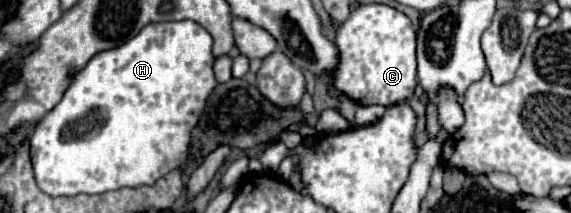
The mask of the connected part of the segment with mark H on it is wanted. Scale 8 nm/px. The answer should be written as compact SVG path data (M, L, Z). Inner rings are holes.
M191 19L179 21L179 23L149 23L147 27L143 27L143 31L139 31L139 35L135 35L135 39L129 39L127 43L121 43L119 47L115 47L115 51L99 51L99 55L95 55L95 59L91 59L91 63L87 63L87 67L83 67L83 71L79 71L69 89L63 93L63 99L41 119L41 123L35 127L35 131L29 137L31 143L31 163L33 163L33 171L35 171L35 179L37 185L41 187L41 191L45 191L47 195L53 197L73 197L73 195L97 195L97 193L105 193L105 191L115 191L115 189L123 189L123 187L141 187L141 185L155 185L163 175L167 175L173 169L181 169L183 167L183 159L187 159L187 143L191 143L191 127L195 127L195 123L199 123L199 119L203 117L207 99L211 95L211 91L217 87L217 79L213 73L213 63L215 63L215 55L211 51L213 47L213 39L211 35L207 35L207 31L203 31L203 27ZM91 109L97 109L101 125L81 137L73 137L69 139L65 133L67 125L73 121L79 121L83 117L87 117L91 113Z

